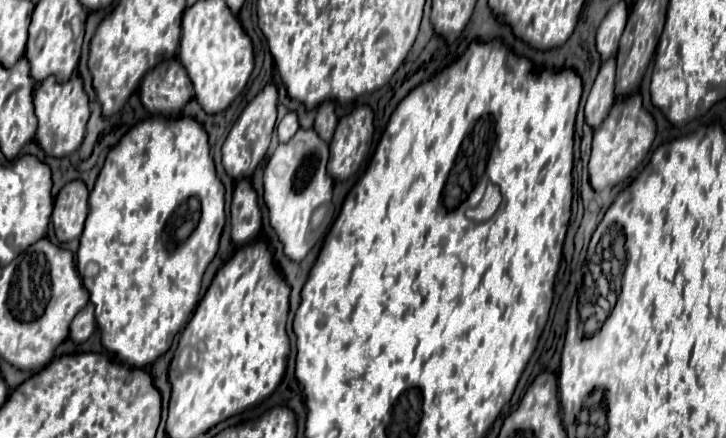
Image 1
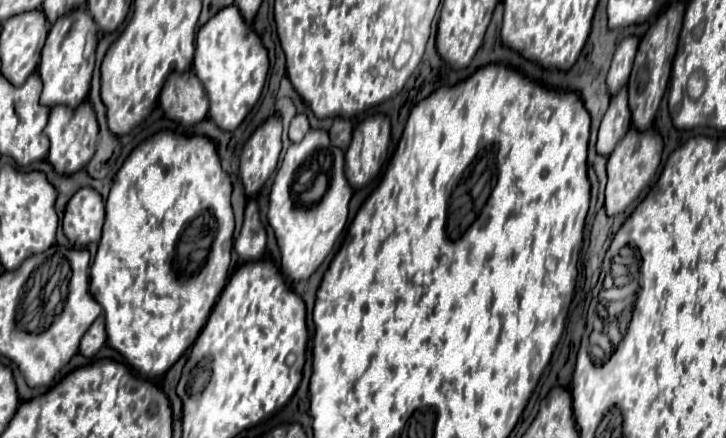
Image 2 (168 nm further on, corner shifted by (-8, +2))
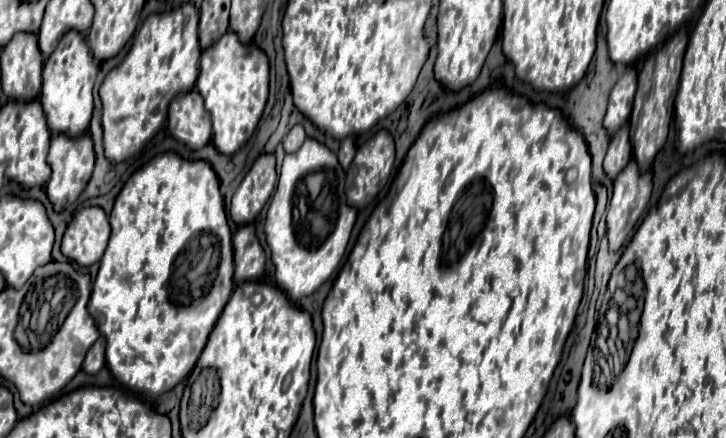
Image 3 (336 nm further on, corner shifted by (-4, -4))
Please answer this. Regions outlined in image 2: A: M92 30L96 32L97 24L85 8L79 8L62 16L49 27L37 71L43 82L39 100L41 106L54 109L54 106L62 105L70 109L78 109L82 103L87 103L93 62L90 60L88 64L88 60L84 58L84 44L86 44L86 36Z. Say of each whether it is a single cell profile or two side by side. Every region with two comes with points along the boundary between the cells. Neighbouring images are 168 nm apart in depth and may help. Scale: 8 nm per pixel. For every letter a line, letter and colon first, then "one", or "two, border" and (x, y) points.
A: one

